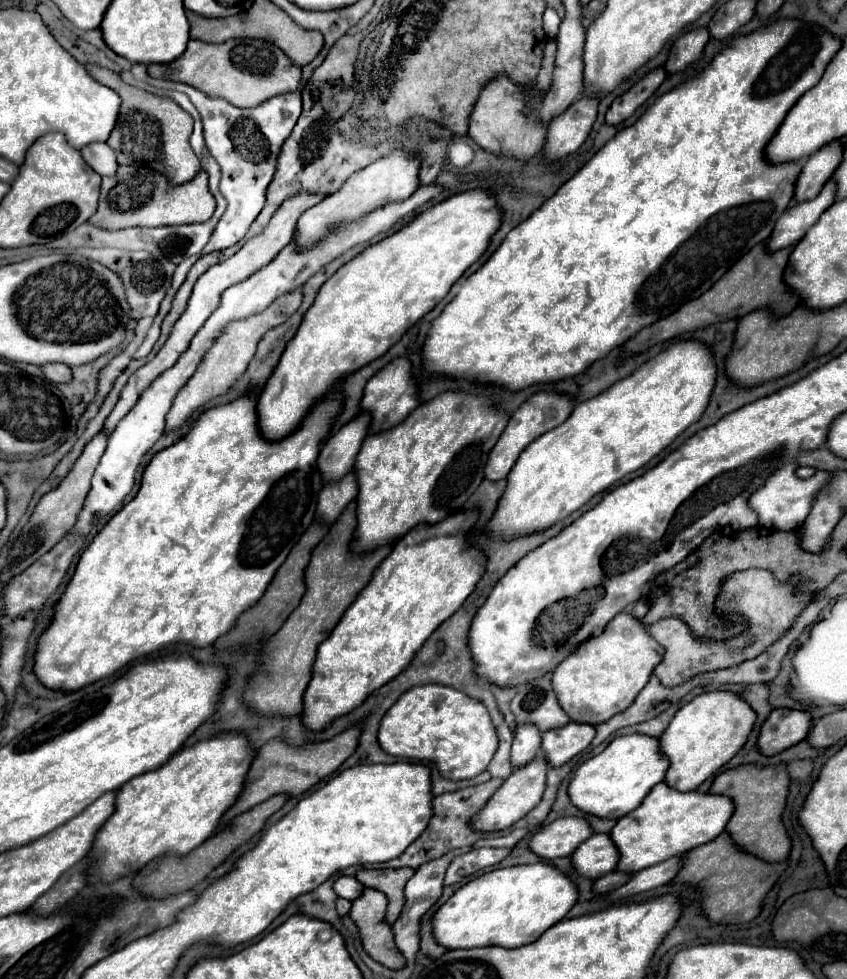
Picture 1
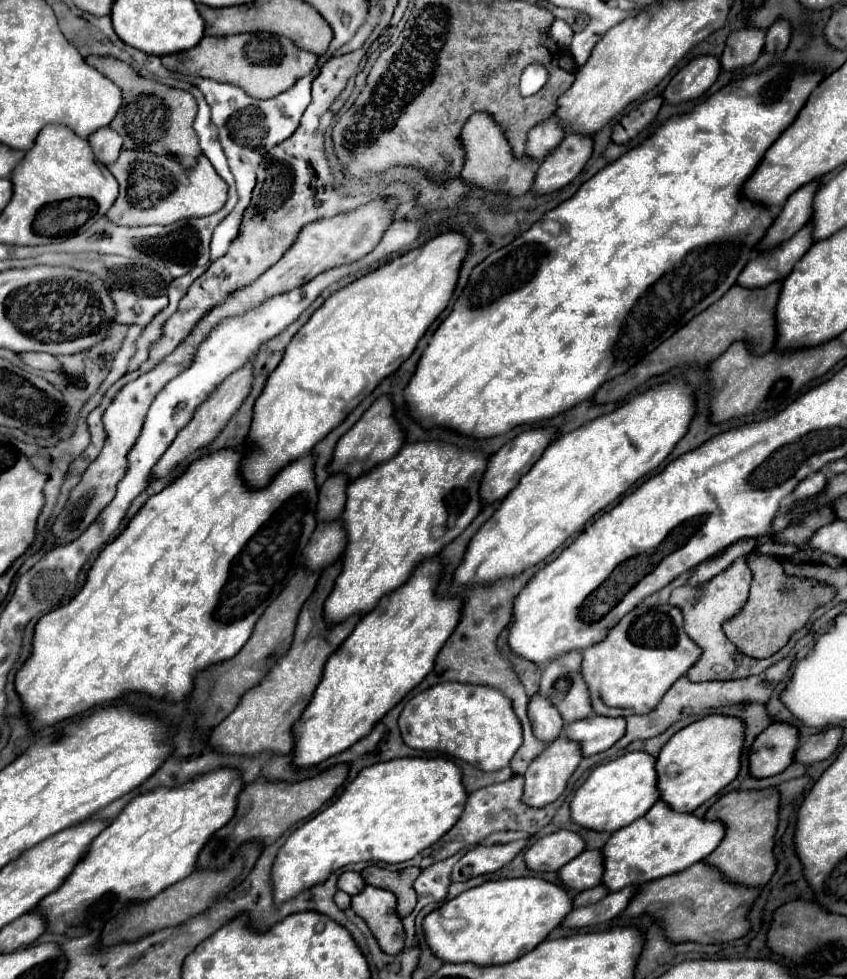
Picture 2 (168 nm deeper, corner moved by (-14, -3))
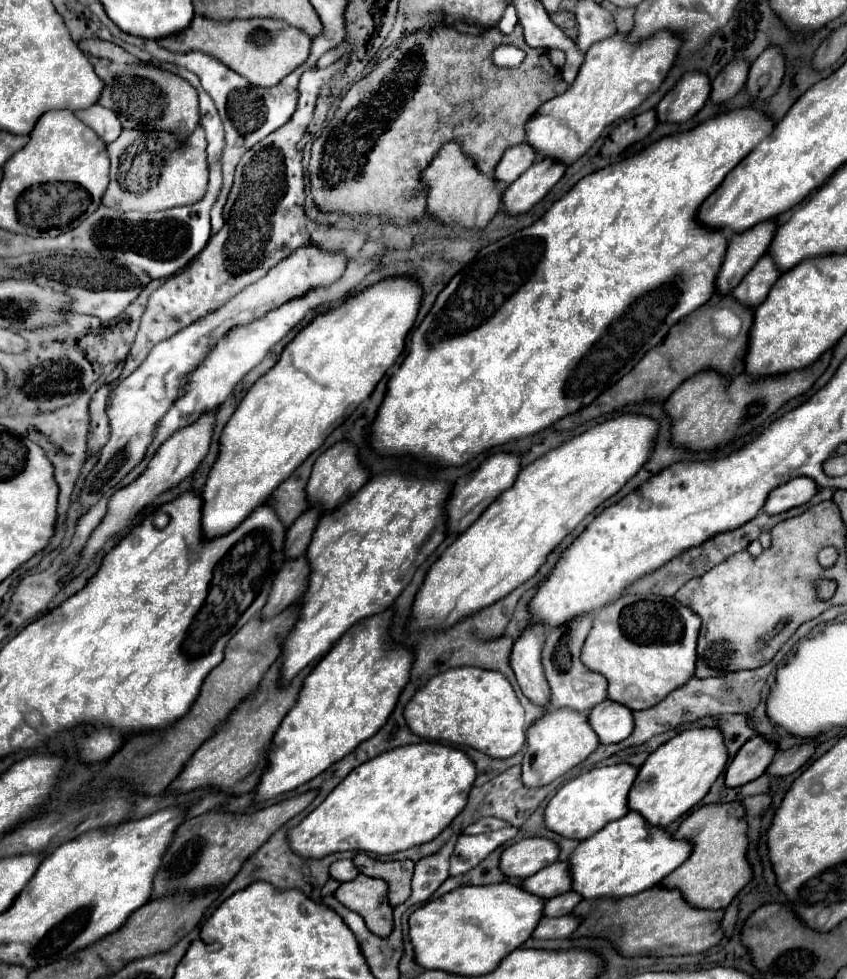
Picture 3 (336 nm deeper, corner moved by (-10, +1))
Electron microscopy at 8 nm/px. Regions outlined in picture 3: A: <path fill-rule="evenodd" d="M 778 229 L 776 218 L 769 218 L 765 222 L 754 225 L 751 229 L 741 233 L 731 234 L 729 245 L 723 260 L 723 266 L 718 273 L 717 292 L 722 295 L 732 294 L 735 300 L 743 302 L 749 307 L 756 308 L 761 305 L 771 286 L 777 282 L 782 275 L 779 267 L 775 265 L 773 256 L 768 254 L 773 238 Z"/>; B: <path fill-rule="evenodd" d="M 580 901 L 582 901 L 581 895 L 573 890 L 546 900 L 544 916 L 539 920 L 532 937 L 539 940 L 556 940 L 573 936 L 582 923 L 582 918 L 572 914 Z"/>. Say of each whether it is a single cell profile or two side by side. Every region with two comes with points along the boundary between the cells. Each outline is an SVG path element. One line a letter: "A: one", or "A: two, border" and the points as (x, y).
A: two, border (767, 254), (740, 279), (730, 291), (731, 293)
B: two, border (571, 914), (557, 915), (544, 916)

